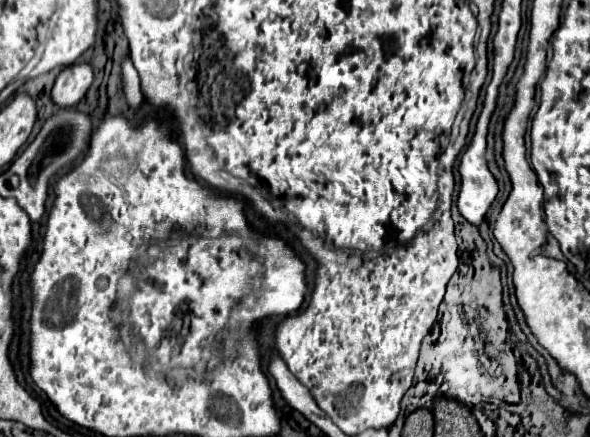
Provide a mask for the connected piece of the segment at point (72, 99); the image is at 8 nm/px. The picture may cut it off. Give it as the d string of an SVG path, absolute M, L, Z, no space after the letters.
M73 64L65 68L53 88L51 88L51 100L57 108L71 108L75 106L87 92L87 88L93 82L93 70L89 64Z

